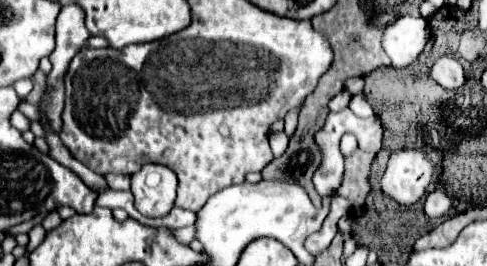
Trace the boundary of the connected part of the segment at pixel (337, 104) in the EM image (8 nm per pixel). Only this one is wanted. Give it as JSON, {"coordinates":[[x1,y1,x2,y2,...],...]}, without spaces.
{"coordinates":[[343,90,341,93,333,97,333,99,331,99,328,107,332,112,338,112,349,105,351,98,351,94]]}

